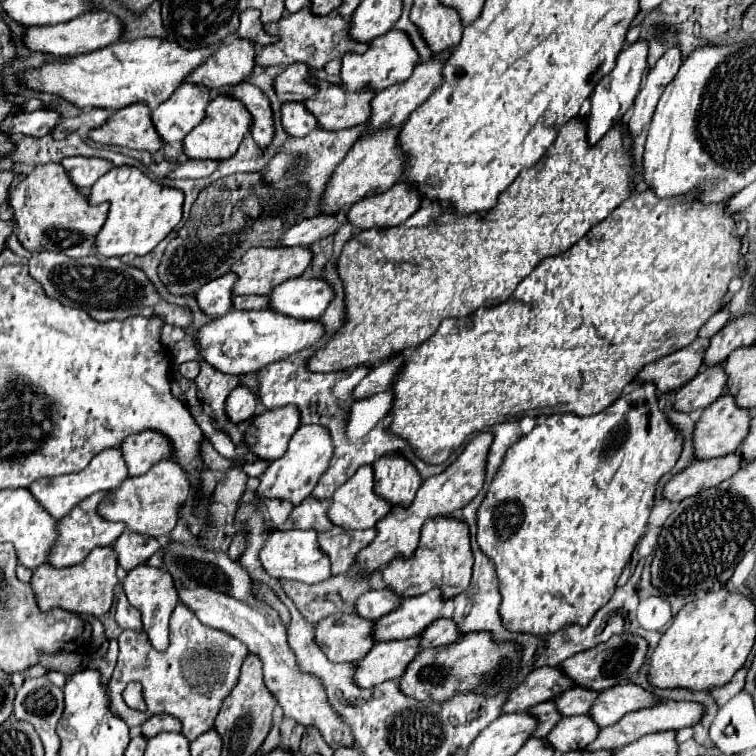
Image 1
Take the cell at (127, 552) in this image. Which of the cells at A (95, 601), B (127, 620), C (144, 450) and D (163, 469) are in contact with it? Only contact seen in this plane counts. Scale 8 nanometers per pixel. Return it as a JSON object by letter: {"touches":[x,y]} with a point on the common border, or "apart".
{"A":{"touches":[115,554]},"B":"apart","C":"apart","D":{"touches":[143,535]}}

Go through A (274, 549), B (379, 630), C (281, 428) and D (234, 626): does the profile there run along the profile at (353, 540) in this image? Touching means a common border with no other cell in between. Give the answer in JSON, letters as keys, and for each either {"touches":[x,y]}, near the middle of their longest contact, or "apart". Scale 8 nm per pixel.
{"A":{"touches":[324,553]},"B":"apart","C":"apart","D":"apart"}

